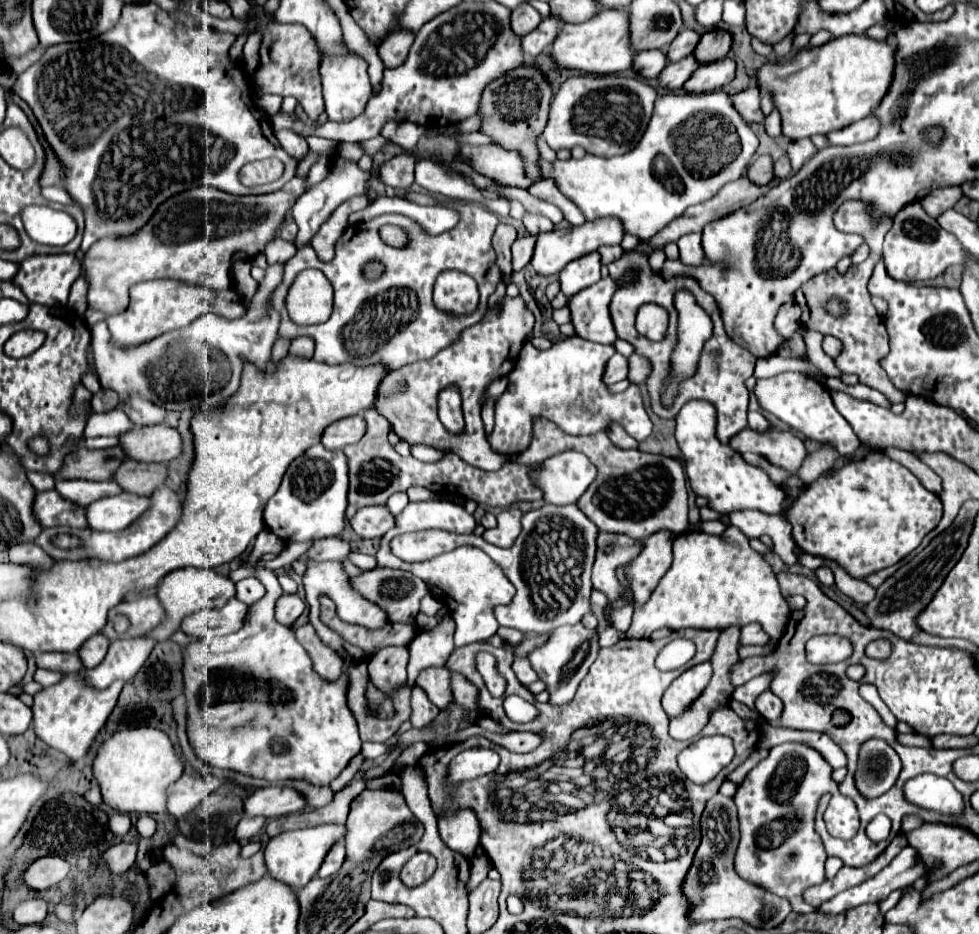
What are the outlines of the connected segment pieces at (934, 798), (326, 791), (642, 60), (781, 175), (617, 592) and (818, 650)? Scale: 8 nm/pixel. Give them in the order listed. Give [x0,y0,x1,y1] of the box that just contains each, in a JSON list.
[[903,775,963,815],[293,783,333,807],[633,51,667,79],[773,155,791,179],[593,531,643,601],[807,635,851,663]]

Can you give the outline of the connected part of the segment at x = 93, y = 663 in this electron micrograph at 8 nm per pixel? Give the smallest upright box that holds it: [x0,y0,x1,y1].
[79,635,109,669]

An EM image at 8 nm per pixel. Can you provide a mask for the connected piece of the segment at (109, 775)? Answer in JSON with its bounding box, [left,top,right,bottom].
[93,727,183,813]

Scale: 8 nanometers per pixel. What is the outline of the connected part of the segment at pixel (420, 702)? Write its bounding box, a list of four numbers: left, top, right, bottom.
[411,685,439,728]

